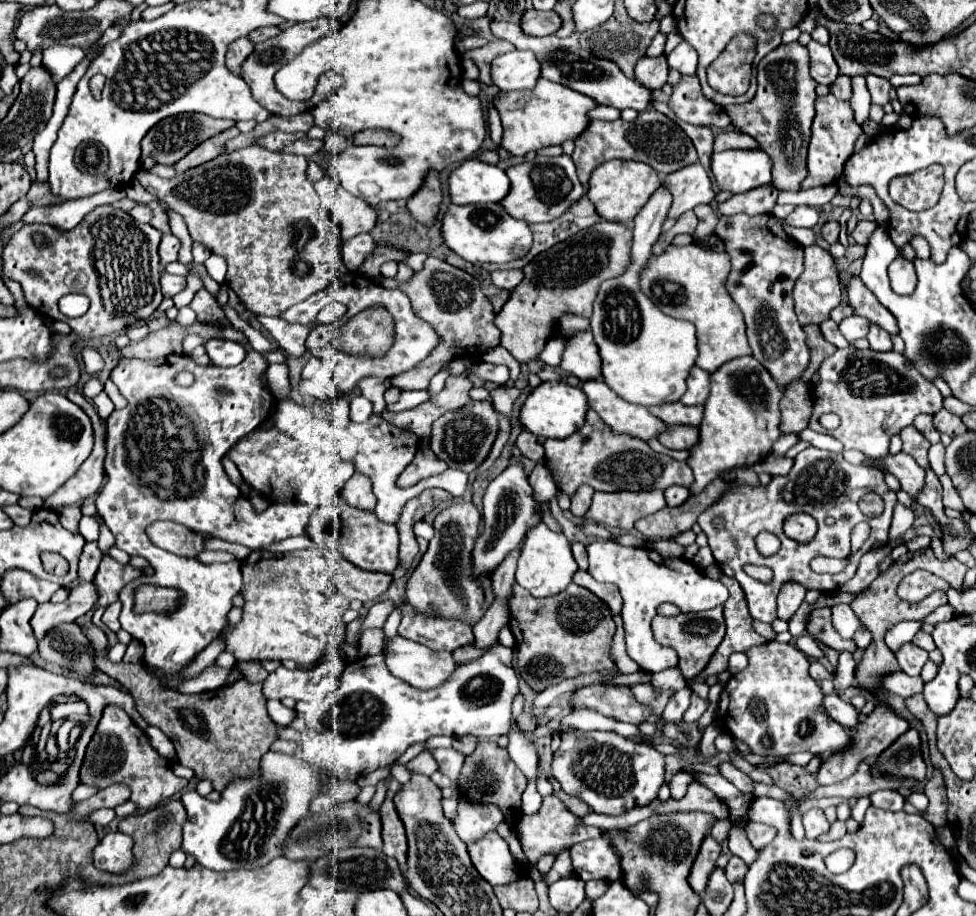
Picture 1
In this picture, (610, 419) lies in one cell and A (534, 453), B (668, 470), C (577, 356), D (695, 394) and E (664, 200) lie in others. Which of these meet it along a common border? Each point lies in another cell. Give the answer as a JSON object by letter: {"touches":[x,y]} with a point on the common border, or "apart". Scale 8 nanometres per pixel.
{"A":"apart","B":{"touches":[613,431]},"C":{"touches":[591,379]},"D":"apart","E":{"touches":[620,395]}}

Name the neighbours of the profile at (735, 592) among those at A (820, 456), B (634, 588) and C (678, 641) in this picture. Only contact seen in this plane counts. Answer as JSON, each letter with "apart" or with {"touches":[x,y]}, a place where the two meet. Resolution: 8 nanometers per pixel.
{"A":{"touches":[743,592]},"B":{"touches":[726,589]},"C":{"touches":[716,648]}}

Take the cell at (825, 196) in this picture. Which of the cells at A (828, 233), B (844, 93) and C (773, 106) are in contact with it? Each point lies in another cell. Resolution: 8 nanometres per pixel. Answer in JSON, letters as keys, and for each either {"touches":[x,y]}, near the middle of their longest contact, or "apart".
{"A":"apart","B":"apart","C":{"touches":[789,190]}}

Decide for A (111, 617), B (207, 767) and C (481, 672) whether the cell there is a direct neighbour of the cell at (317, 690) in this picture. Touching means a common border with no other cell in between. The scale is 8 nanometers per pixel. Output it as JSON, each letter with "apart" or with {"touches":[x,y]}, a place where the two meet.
{"A":"apart","B":{"touches":[262,691]},"C":{"touches":[343,671]}}

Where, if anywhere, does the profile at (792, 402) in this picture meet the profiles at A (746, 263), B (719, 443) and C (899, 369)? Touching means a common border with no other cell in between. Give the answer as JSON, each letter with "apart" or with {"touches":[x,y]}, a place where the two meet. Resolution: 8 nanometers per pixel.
{"A":{"touches":[791,384]},"B":{"touches":[779,412]},"C":{"touches":[812,408]}}

